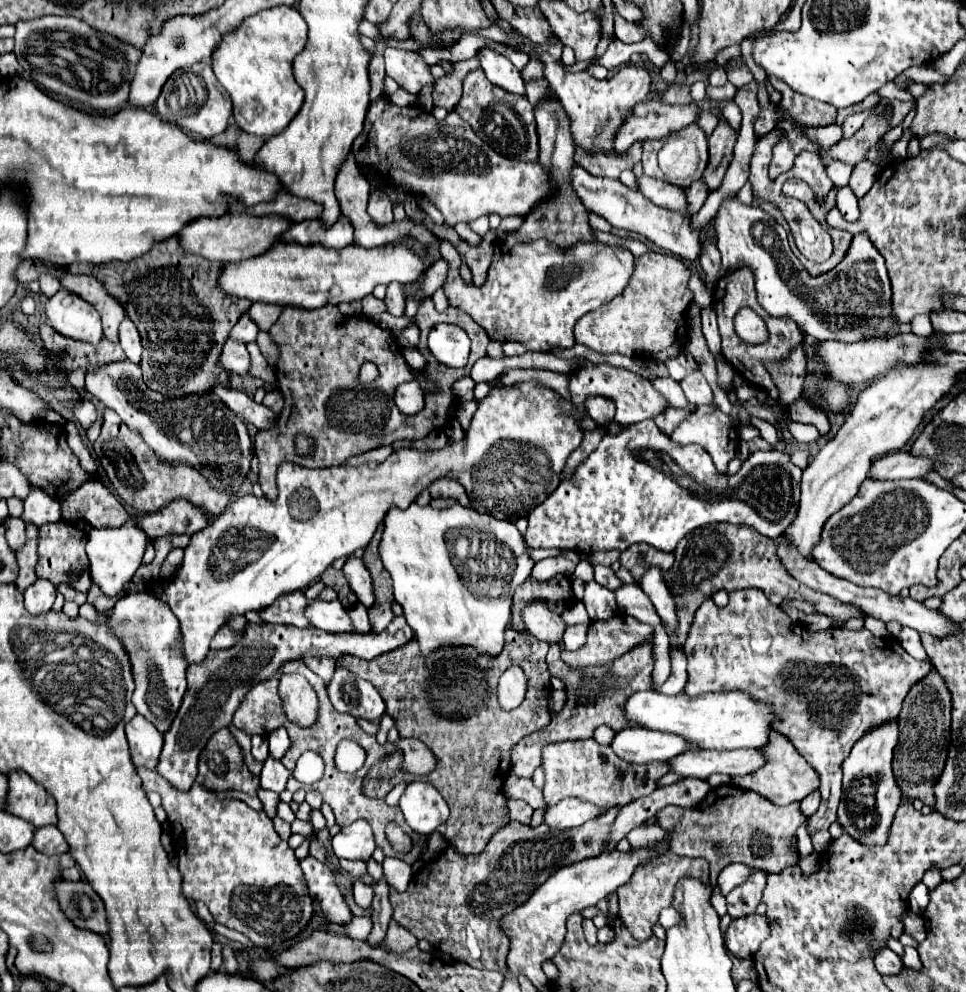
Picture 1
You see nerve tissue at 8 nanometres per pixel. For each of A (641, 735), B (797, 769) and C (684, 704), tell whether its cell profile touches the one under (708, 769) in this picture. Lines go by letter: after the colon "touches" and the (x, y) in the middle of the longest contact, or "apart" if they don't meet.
A: touches (680, 752)
B: touches (754, 769)
C: touches (727, 749)

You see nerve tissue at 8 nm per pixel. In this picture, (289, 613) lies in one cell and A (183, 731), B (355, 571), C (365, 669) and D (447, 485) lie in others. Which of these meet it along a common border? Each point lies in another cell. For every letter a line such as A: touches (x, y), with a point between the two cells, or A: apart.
A: touches (286, 624)
B: apart
C: apart
D: apart

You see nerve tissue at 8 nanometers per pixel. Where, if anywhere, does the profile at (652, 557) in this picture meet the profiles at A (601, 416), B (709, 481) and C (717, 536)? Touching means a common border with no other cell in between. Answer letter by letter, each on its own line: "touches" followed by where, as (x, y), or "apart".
A: apart
B: touches (648, 544)
C: touches (672, 564)

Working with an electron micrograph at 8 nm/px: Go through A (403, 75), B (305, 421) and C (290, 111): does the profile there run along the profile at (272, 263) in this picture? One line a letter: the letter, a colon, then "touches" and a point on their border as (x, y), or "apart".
A: apart
B: touches (309, 309)
C: apart

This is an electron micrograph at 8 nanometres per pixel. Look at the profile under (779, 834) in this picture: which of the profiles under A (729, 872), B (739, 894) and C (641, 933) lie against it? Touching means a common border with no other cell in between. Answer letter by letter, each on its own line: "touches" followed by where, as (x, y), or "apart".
A: touches (735, 862)
B: touches (762, 871)
C: touches (697, 857)

